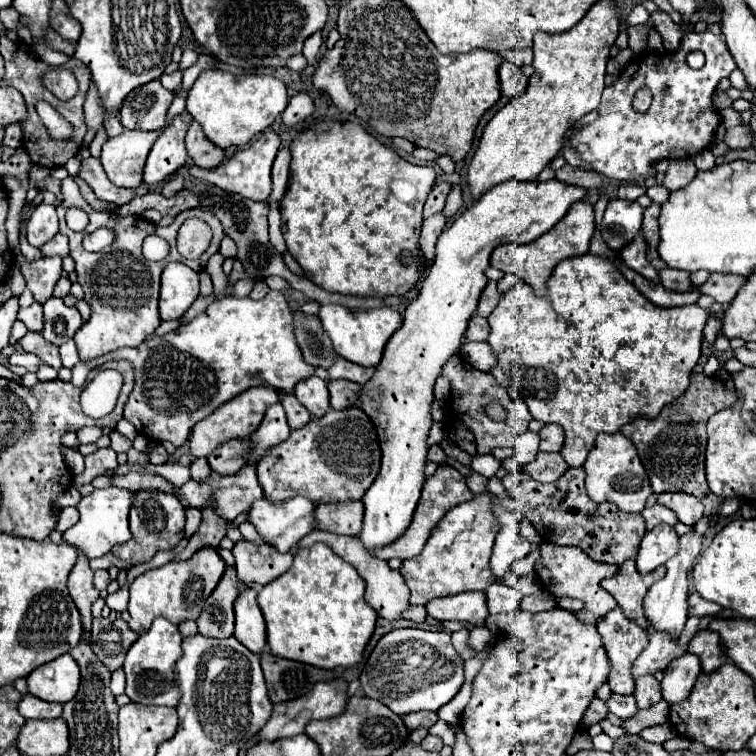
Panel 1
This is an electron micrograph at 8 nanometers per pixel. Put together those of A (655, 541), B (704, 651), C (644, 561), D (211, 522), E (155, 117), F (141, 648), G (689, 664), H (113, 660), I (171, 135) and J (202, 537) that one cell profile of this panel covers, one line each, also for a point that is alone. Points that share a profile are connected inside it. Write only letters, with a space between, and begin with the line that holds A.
A C
B
D J
E
F
G
H
I

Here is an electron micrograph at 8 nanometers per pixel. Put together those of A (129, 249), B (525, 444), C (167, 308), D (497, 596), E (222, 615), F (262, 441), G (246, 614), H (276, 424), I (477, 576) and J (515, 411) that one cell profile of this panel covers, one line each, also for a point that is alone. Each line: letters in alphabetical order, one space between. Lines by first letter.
A
B
C
D
E
F H
G
I
J

